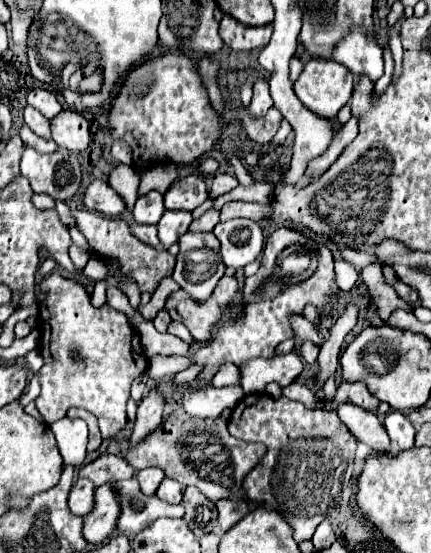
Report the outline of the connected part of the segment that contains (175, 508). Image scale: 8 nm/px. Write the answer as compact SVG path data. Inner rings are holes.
M135 477L127 481L117 481L115 487L121 493L121 505L123 505L117 529L127 537L133 537L135 533L143 531L159 517L173 517L173 519L183 517L183 505L165 503L157 495L143 495Z

